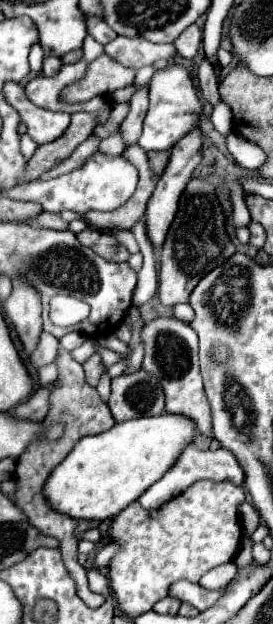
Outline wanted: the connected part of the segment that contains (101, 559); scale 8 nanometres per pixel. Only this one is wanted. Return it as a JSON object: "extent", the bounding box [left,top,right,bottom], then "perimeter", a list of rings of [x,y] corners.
{"extent":[91,544,117,570],"perimeter":[[[109,544],[109,546],[111,546],[109,550],[107,550],[107,548],[103,548],[103,550],[99,550],[99,552],[95,554],[95,558],[93,558],[93,564],[91,564],[93,568],[99,568],[99,570],[103,570],[103,568],[109,564],[109,560],[113,558],[113,554],[117,552],[117,548],[115,548],[113,544]]]}

